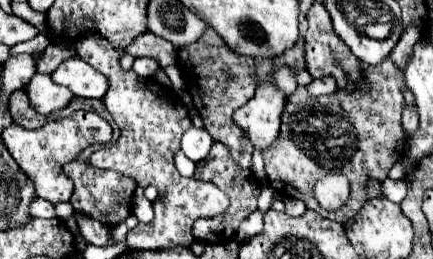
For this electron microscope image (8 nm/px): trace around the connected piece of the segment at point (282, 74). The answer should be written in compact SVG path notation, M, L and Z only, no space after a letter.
M277 67L277 69L273 71L271 79L273 79L273 85L275 85L277 89L281 89L287 97L289 97L289 95L295 91L295 87L297 87L297 81L293 79L293 73L291 73L289 67Z

